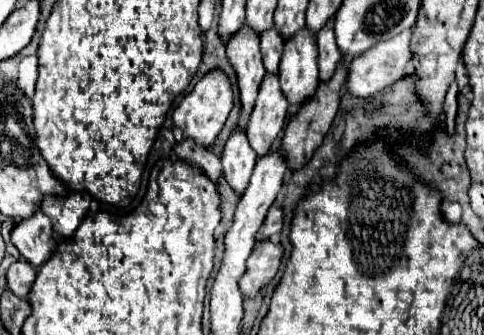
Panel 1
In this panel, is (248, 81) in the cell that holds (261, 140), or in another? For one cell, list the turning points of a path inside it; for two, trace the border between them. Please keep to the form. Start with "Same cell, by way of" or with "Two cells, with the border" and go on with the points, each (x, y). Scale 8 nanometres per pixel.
Two cells, with the border (246, 129), (252, 109), (254, 109), (255, 100), (257, 99), (261, 82), (263, 81), (263, 78), (265, 77), (266, 73)

